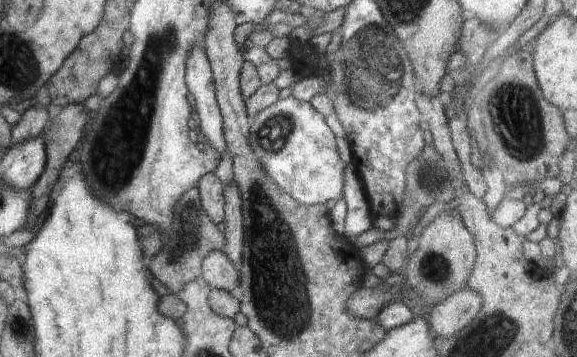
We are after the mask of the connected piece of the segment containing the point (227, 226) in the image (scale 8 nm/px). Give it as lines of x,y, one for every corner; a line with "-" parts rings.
234,181
224,185
225,218
224,218
224,253
239,269
243,256
244,219
242,217
242,199
238,185

